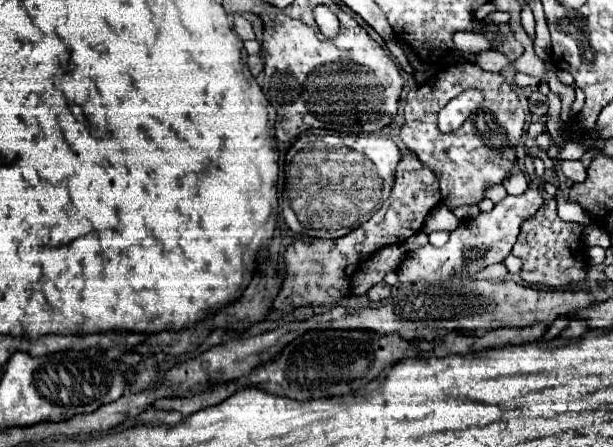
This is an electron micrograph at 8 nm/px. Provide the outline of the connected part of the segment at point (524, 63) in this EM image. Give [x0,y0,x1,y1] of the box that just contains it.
[515,41,547,79]

